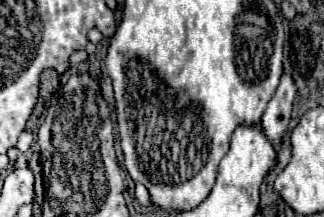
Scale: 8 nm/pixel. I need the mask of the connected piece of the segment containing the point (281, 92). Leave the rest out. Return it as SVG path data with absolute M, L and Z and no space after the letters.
M282 74L280 84L272 96L272 100L268 102L264 116L262 116L262 126L266 136L270 136L270 140L274 142L276 150L280 148L282 142L282 132L288 126L290 120L290 112L292 112L292 100L296 96L296 84L294 78L290 74Z

